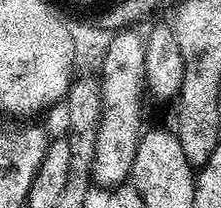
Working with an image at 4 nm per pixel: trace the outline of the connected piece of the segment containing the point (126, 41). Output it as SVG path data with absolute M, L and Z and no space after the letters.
M133 29L117 31L102 54L102 78L98 91L102 95L102 115L94 144L94 162L90 176L95 187L113 188L131 177L137 144L144 130L142 125L142 98L144 99L143 76L145 44L143 35Z

